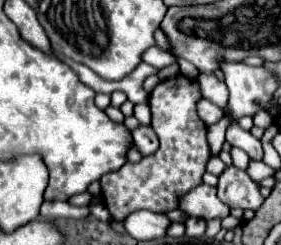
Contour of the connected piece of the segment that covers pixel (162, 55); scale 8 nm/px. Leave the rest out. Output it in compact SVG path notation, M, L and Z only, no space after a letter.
M151 46L147 52L143 52L141 60L147 62L147 64L151 64L151 66L155 66L155 68L165 68L165 66L169 66L169 64L175 62L175 58L171 54L159 50L157 46Z

